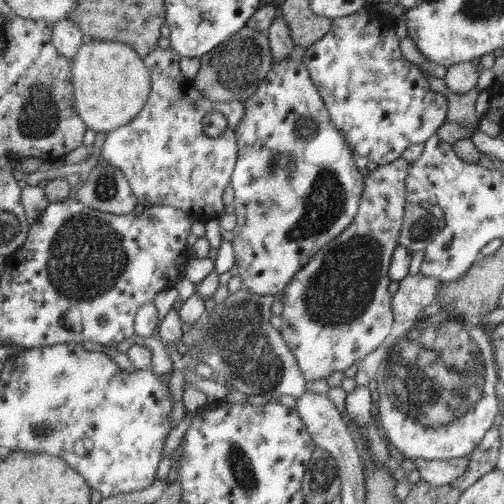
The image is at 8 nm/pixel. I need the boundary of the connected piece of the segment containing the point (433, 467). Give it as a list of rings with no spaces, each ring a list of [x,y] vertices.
[[[469,456],[448,460],[415,458],[413,461],[418,472],[421,474],[422,481],[429,482],[434,486],[442,486],[465,473]]]

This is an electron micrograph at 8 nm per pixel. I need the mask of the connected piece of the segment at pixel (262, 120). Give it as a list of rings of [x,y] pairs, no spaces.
[[[290,55],[287,59],[282,59],[280,62],[276,62],[273,59],[272,67],[268,72],[264,81],[258,85],[258,89],[254,92],[254,95],[250,96],[245,101],[246,112],[244,112],[244,118],[240,119],[240,124],[236,128],[236,143],[238,143],[237,161],[233,170],[233,176],[231,181],[232,188],[234,188],[234,214],[236,214],[236,226],[232,231],[234,234],[233,251],[236,257],[235,264],[238,266],[238,275],[241,278],[242,286],[248,289],[254,294],[274,295],[282,293],[296,272],[301,268],[304,268],[318,250],[323,248],[324,244],[328,244],[334,240],[341,232],[344,232],[354,221],[356,217],[360,196],[363,193],[365,187],[365,179],[360,173],[360,168],[356,167],[355,157],[346,140],[341,133],[334,126],[333,120],[325,108],[324,102],[318,94],[310,76],[308,76],[308,70],[304,66],[303,62],[296,60],[294,56]]]

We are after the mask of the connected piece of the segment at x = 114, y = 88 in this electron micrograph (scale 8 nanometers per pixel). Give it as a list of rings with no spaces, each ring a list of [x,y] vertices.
[[[87,39],[70,61],[74,107],[87,129],[108,134],[120,126],[127,126],[142,111],[150,93],[150,70],[130,45]]]

